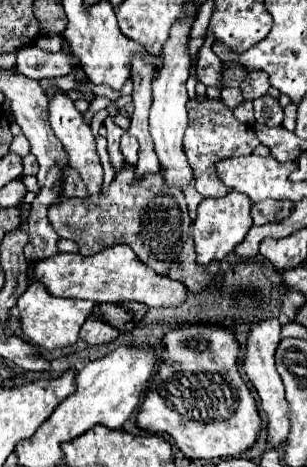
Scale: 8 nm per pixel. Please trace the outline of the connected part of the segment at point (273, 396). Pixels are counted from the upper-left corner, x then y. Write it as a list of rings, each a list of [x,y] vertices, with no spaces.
[[[268,317],[268,319],[258,319],[250,333],[248,333],[248,341],[246,341],[246,353],[244,353],[244,373],[250,379],[250,383],[254,385],[254,389],[258,391],[260,397],[260,409],[266,413],[268,417],[268,437],[272,437],[272,445],[278,447],[286,437],[288,437],[288,429],[290,429],[290,421],[288,421],[288,405],[286,405],[286,397],[284,397],[284,385],[282,379],[278,377],[276,365],[274,365],[274,353],[280,341],[280,321],[276,317]]]

